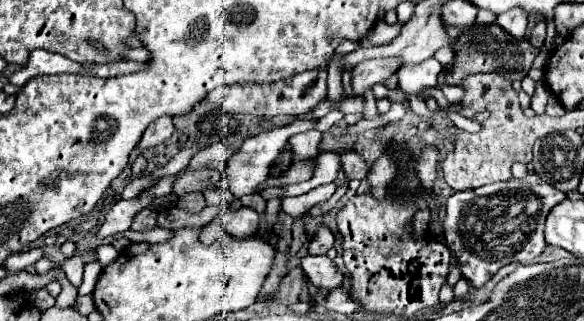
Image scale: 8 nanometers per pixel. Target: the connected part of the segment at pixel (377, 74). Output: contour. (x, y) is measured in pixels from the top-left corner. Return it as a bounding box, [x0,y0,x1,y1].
[352,60,398,94]

